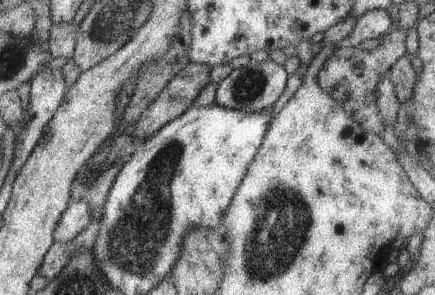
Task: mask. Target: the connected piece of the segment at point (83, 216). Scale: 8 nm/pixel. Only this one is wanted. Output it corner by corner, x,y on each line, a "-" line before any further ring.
84,200
68,201
68,208
60,217
53,232
53,240
65,243
77,238
91,221
91,206

